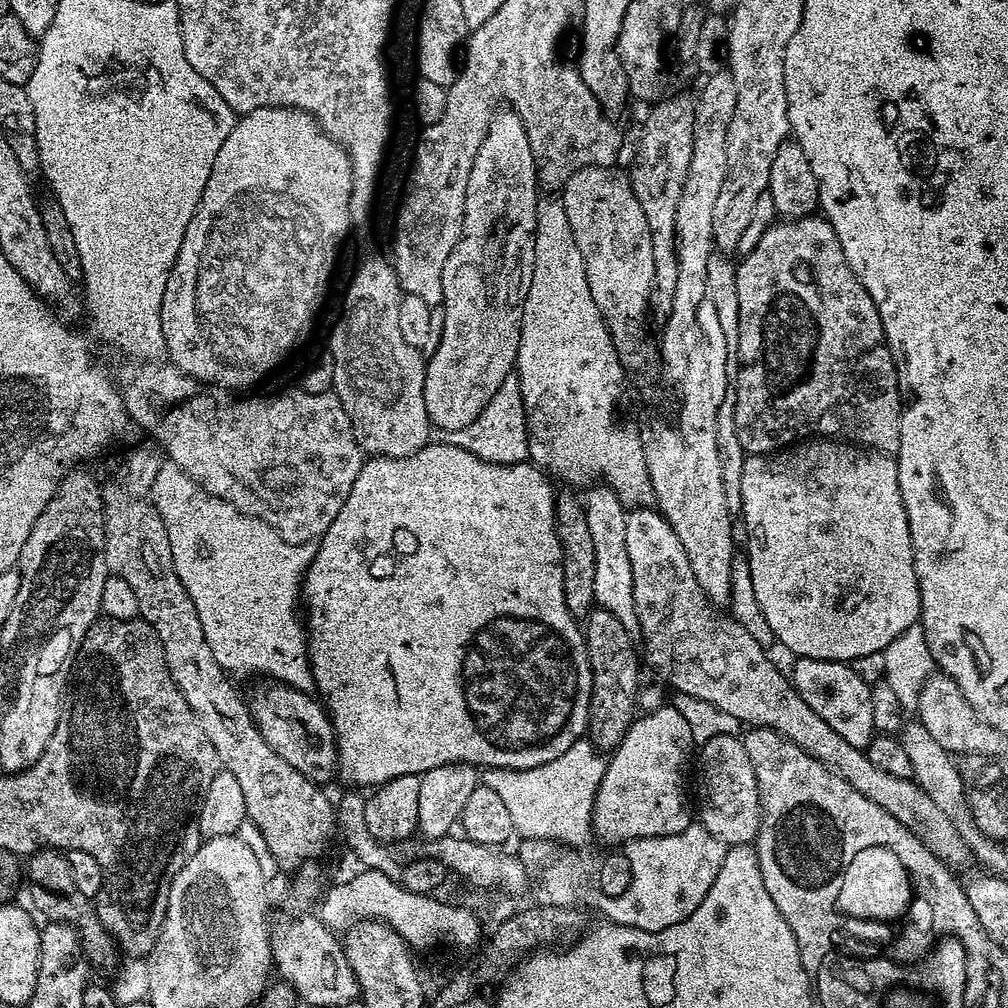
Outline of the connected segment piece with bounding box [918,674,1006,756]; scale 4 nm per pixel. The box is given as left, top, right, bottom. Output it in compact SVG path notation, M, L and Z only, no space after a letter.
M933 674L924 683L918 715L918 723L938 741L938 746L945 748L949 754L965 752L968 756L996 756L1006 744L1006 737L994 730L994 726L987 724L974 710L974 706L966 702L956 683L943 674Z

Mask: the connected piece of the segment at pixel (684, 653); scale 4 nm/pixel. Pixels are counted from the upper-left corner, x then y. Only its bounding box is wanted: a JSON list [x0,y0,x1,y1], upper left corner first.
[628,510,970,870]

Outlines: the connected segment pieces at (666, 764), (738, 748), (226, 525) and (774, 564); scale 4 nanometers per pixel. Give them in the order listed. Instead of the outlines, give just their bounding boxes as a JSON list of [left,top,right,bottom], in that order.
[[592,706,694,846],[699,736,760,846],[150,462,314,692],[740,438,920,662]]

